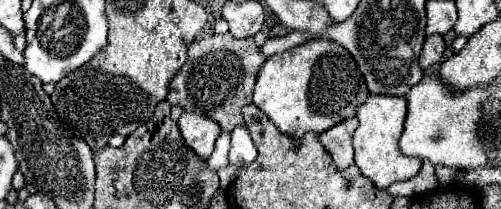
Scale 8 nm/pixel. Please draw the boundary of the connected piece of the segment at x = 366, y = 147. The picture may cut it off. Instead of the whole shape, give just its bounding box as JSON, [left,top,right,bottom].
[352,94,422,188]

